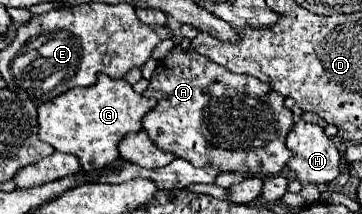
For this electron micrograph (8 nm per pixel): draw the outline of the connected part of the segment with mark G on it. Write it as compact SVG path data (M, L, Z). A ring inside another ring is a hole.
M104 73L98 75L98 81L92 87L76 87L70 89L62 95L58 95L52 101L46 101L38 107L38 139L52 145L56 151L62 153L72 153L80 159L82 171L92 173L102 169L104 165L108 165L110 161L118 159L118 143L122 141L122 137L126 133L136 133L142 129L142 117L156 105L156 99L148 99L142 93L136 93L132 89L132 85L126 79L112 79Z

